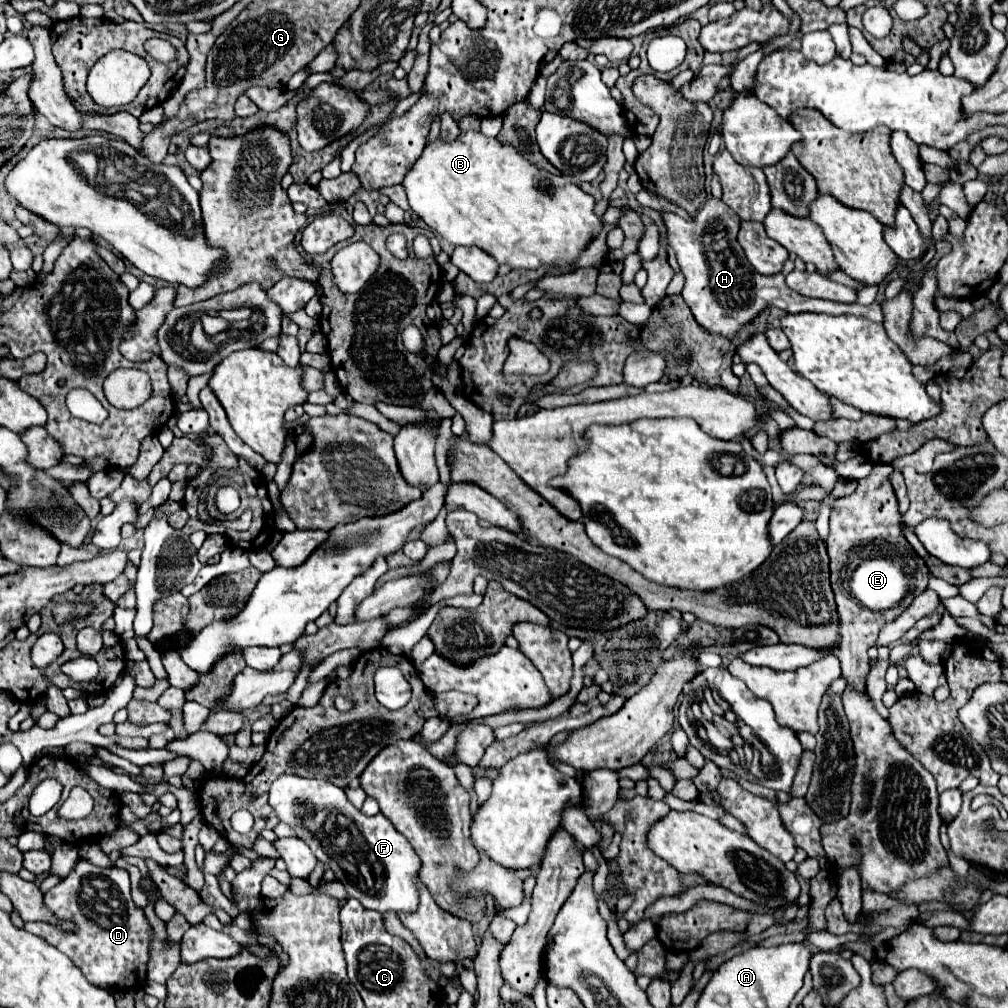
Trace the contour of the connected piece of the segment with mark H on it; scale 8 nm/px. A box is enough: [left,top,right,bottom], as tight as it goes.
[663,198,883,340]

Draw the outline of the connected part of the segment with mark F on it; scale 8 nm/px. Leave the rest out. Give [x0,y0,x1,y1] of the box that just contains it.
[269,776,421,912]

